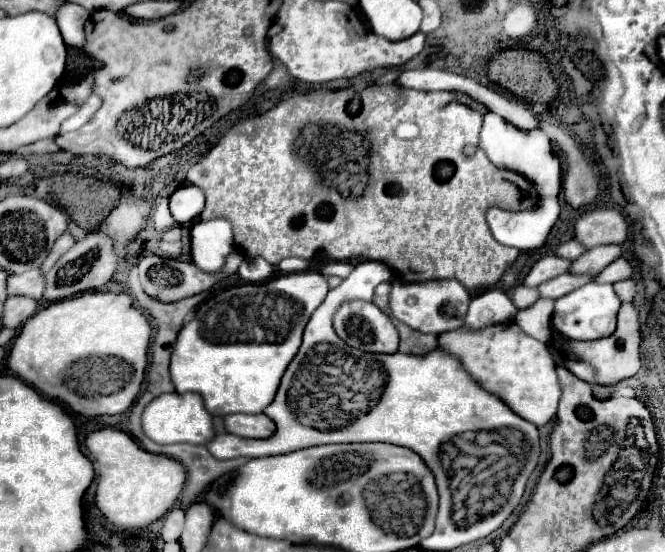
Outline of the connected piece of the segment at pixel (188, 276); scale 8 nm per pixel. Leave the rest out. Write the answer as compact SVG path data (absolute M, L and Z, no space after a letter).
M232 253L228 255L228 261L226 261L226 267L220 275L210 275L210 273L204 273L200 271L194 263L188 263L188 261L176 261L176 259L164 259L164 257L158 257L158 255L144 255L140 257L138 261L138 271L140 271L140 283L142 283L142 289L152 297L152 299L158 299L162 303L174 303L174 301L180 301L180 299L186 299L186 297L192 297L192 295L198 295L202 291L208 291L216 281L232 275L238 271L242 263L242 255L240 253Z

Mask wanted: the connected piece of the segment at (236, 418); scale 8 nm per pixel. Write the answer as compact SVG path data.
M264 413L260 415L226 415L224 427L228 433L238 437L250 437L250 439L268 439L272 431L276 431L276 425L272 419L268 419Z

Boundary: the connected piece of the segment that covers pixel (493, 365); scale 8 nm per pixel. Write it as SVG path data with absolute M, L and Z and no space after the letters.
M500 323L484 329L456 329L438 335L438 347L460 359L462 367L492 395L498 395L516 415L534 423L546 425L558 409L560 385L554 369L554 359L548 347L526 335L516 323Z

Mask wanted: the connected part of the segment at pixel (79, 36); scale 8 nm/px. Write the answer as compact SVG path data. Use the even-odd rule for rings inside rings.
M62 5L56 13L56 23L60 25L60 33L66 45L80 47L84 45L84 21L88 21L90 13L80 5Z

